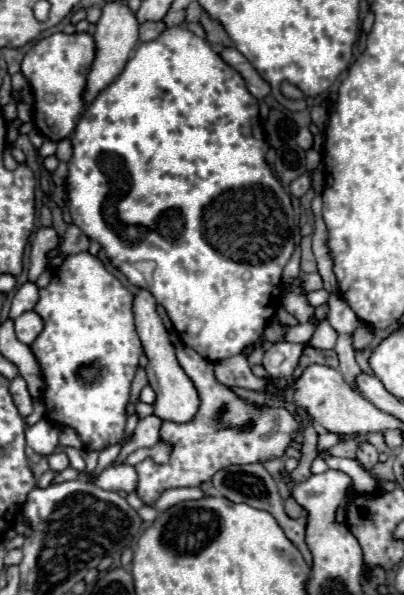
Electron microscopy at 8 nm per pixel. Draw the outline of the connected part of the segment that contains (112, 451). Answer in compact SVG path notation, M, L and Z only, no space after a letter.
M115 444L110 446L106 450L103 450L98 459L98 466L95 470L92 471L93 476L98 476L106 466L109 466L116 460L118 454L120 453L121 445Z

